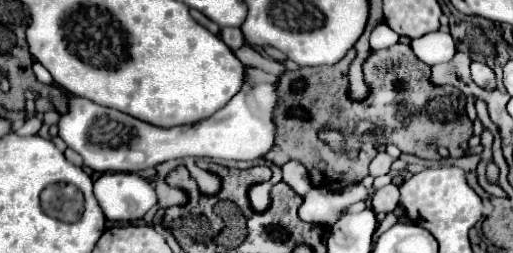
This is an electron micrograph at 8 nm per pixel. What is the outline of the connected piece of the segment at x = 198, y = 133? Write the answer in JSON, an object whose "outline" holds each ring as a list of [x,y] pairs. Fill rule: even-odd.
{"outline":[[[244,67],[244,83],[242,89],[226,103],[226,107],[218,109],[214,115],[200,119],[190,125],[176,125],[176,127],[156,127],[146,121],[134,119],[122,111],[110,109],[96,105],[88,99],[82,97],[68,97],[68,113],[60,117],[58,123],[58,135],[60,139],[74,149],[76,153],[82,155],[84,165],[92,171],[122,171],[122,173],[132,173],[132,171],[142,171],[156,167],[164,161],[170,159],[182,159],[182,157],[208,157],[208,159],[232,159],[232,161],[256,161],[264,159],[266,153],[272,151],[274,147],[274,107],[278,101],[276,91],[262,91],[262,83],[250,83],[246,75],[248,67]]]}

